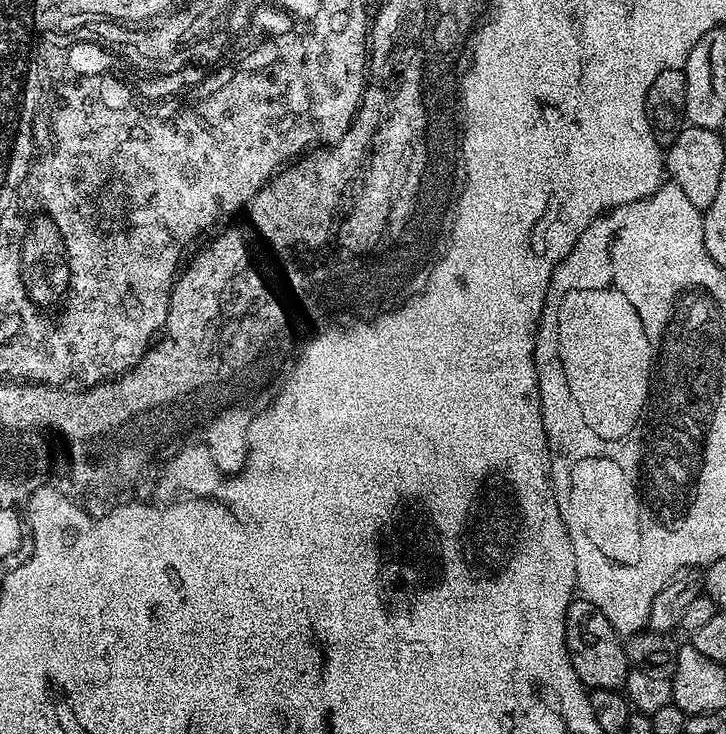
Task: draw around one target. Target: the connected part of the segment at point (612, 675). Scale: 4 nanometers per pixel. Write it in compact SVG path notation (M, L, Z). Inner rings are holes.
M583 598L573 599L566 610L566 650L578 678L585 689L625 687L625 680L630 671L628 655L624 649L624 640L619 632L606 622L606 614L594 606L594 602Z

